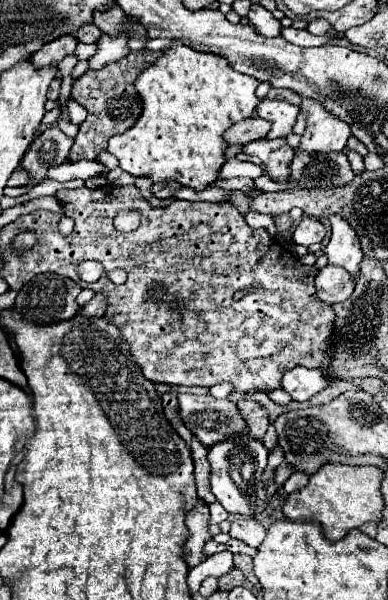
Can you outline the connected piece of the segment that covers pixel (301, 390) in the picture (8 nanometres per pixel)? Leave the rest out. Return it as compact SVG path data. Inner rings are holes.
M294 367L284 373L282 377L282 389L294 399L294 401L308 401L312 395L320 393L328 381L324 379L322 371L306 369L306 367Z

